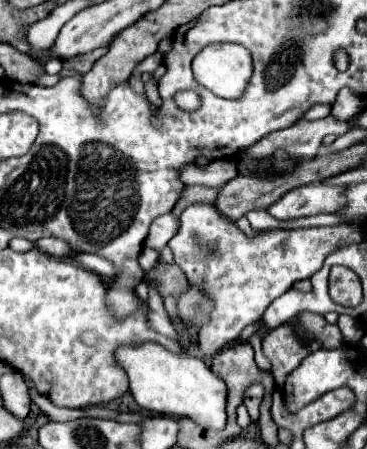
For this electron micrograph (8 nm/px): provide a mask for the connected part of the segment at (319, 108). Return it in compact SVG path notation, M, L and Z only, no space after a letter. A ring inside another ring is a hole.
M313 105L311 109L307 109L307 111L301 115L301 119L305 119L305 121L323 119L327 117L329 113L331 113L331 107L329 107L329 105Z

